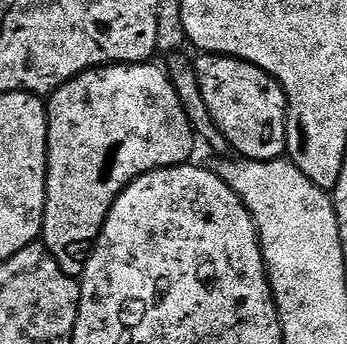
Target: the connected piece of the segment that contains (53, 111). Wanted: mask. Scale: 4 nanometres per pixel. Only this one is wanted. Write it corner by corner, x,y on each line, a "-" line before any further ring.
154,62
116,63
93,67
51,92
47,104
47,200
41,242
67,275
82,276
84,260
75,256
78,243
94,244
103,234
109,209
137,177
150,171
179,167
192,158
197,136
179,100
172,76

